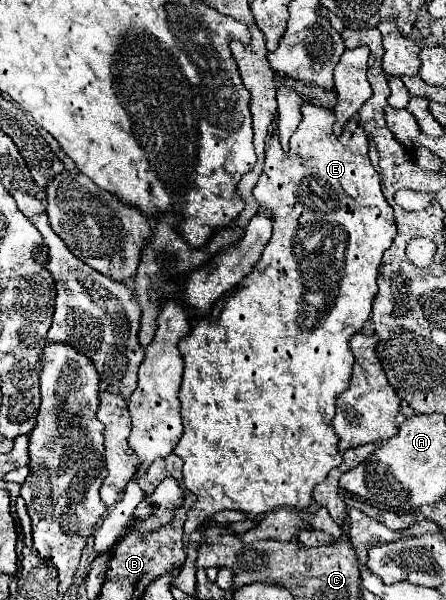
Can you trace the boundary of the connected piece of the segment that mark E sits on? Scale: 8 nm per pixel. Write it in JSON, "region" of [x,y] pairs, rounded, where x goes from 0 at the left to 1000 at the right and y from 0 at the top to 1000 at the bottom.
{"region":[[[677,173],[677,203],[659,227],[650,230],[650,250],[637,253],[628,243],[628,233],[619,227],[619,203],[605,217],[605,233],[596,240],[596,273],[583,290],[578,307],[570,310],[565,323],[578,337],[578,353],[605,353],[610,360],[610,393],[601,407],[587,417],[583,433],[565,447],[561,457],[547,460],[547,467],[529,477],[529,483],[516,493],[498,493],[480,503],[471,523],[439,523],[435,513],[413,510],[426,520],[426,553],[413,560],[399,573],[399,583],[413,597],[413,623],[408,623],[408,643],[404,643],[404,690],[413,707],[413,723],[399,733],[390,757],[399,757],[413,767],[408,793],[413,810],[444,827],[439,840],[422,850],[422,863],[413,873],[413,893],[426,893],[435,880],[457,870],[462,863],[480,860],[493,850],[543,850],[552,857],[592,857],[601,850],[614,850],[619,843],[664,843],[682,847],[695,840],[700,817],[709,807],[726,803],[735,787],[753,780],[767,770],[767,760],[753,747],[758,727],[749,723],[744,697],[753,683],[753,663],[762,653],[771,653],[789,633],[789,607],[794,593],[780,580],[785,563],[816,547],[816,540],[830,530],[834,500],[848,490],[843,463],[848,463],[848,443],[857,433],[861,417],[879,407],[890,390],[879,343],[865,337],[857,317],[852,317],[852,290],[839,283],[825,263],[825,233],[816,223],[816,213],[803,200],[780,200],[771,210],[767,227],[753,227],[744,220],[749,207],[749,187],[709,173]]]}

